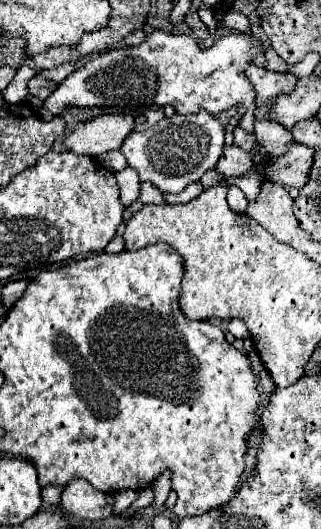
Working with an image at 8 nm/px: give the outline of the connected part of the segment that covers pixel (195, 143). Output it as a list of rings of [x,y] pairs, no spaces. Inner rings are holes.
[[[200,110],[198,114],[174,114],[172,118],[164,118],[146,132],[132,132],[130,136],[138,134],[140,138],[128,146],[128,138],[124,140],[120,152],[126,156],[126,162],[130,168],[134,168],[140,176],[140,182],[152,182],[162,194],[178,194],[188,184],[200,182],[202,174],[216,166],[222,148],[224,148],[224,126],[218,118],[208,114],[206,110]],[[150,134],[152,138],[144,138]]]

